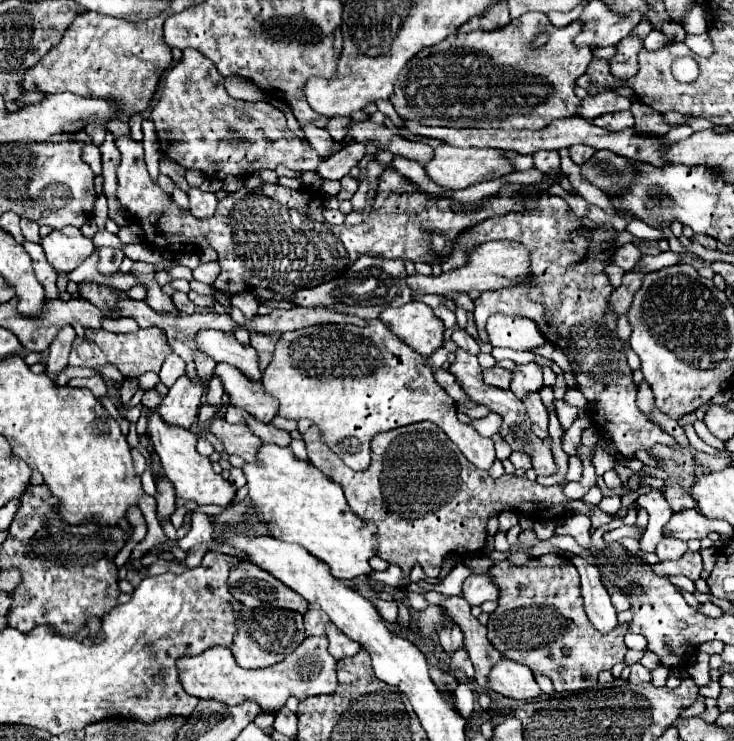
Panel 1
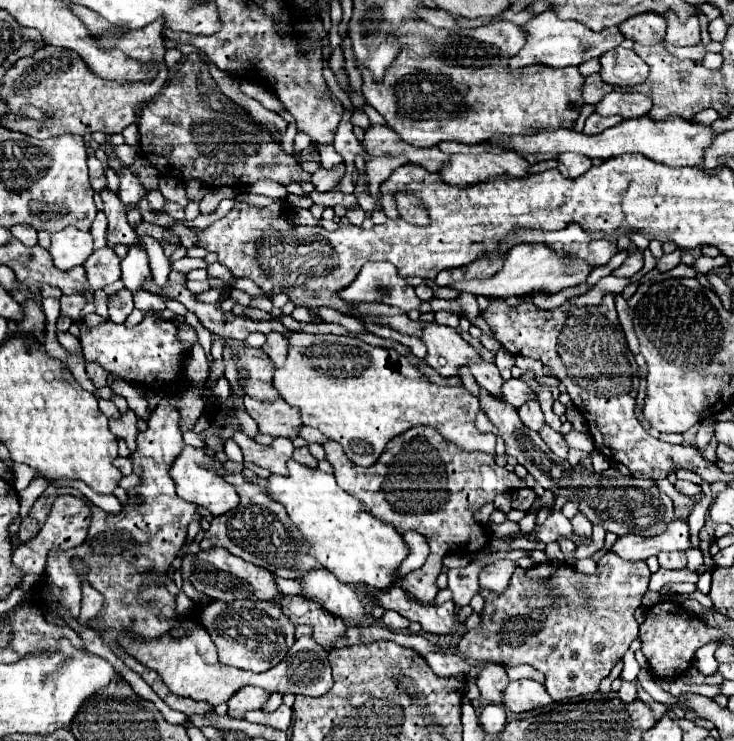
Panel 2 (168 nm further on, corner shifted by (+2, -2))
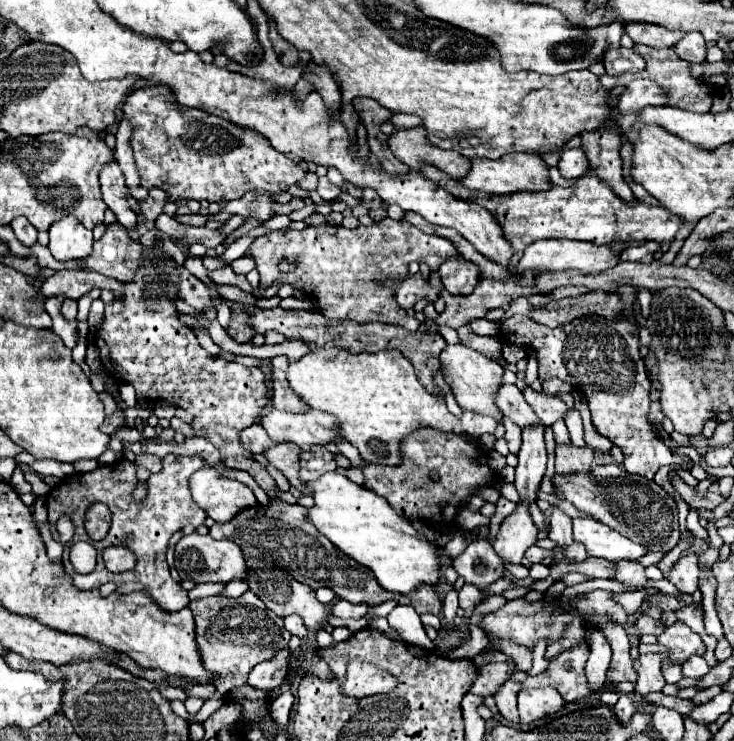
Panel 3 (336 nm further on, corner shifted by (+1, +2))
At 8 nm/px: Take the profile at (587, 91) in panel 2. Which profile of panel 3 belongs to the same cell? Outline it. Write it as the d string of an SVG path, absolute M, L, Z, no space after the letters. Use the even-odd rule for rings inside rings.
M635 44L633 51L641 53L641 57L645 59L647 67L638 74L625 73L619 77L604 74L600 77L600 81L607 90L610 91L619 85L627 86L637 78L653 79L657 85L661 85L667 91L671 105L675 105L675 107L689 107L689 105L695 103L695 113L707 113L711 109L711 103L713 103L713 97L715 97L717 89L713 89L709 83L705 83L701 79L699 81L693 79L691 73L689 73L689 63L683 61L683 59L679 59L673 49L651 49L651 47L645 47L645 45Z

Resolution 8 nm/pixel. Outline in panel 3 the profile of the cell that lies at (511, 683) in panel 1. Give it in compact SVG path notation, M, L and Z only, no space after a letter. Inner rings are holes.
M551 687L519 691L519 715L521 715L523 725L529 725L537 719L553 715L561 711L563 705L565 705L563 697Z

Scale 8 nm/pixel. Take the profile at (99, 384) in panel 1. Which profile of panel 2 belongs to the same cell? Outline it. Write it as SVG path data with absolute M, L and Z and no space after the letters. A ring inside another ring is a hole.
M86 363L86 372L97 389L106 387L106 371L99 363Z

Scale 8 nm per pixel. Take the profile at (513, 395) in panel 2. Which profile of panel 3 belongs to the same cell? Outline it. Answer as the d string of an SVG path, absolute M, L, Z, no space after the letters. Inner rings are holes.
M527 387L523 391L525 395L525 401L533 407L533 411L537 413L537 417L547 425L551 427L555 421L559 419L565 419L565 415L569 413L569 407L557 399L557 397L547 397L545 393L535 393L531 387Z

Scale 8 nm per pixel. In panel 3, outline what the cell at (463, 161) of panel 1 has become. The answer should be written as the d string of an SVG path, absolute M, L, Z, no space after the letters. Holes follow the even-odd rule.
M511 153L511 157L501 157L499 161L491 159L471 159L471 171L461 183L467 189L475 189L487 195L509 195L519 191L547 191L551 189L549 169L541 157L535 153Z

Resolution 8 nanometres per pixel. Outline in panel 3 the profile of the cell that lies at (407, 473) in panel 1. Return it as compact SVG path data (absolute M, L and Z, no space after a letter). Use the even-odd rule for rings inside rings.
M417 429L411 437L405 437L401 443L403 463L397 467L387 465L367 465L361 467L365 475L365 487L385 497L389 505L403 517L419 515L437 523L439 519L449 523L455 519L457 511L463 507L475 489L495 483L495 473L487 465L487 455L479 453L479 447L465 441L465 435L443 435L435 429ZM437 471L439 481L431 481L429 473Z

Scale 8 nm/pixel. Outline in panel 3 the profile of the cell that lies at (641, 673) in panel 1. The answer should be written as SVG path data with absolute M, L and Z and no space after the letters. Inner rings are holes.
M625 693L619 697L619 701L617 701L617 705L613 707L613 711L615 711L615 719L621 723L621 725L627 725L629 721L631 721L631 715L635 713L635 705L633 705L633 701L631 701L631 697L627 697Z

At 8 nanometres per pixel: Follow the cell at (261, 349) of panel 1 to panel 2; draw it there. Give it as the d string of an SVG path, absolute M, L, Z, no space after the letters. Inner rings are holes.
M272 331L270 335L266 335L266 343L262 345L262 351L272 359L272 363L278 367L282 365L282 361L286 359L286 337L282 333L276 333Z

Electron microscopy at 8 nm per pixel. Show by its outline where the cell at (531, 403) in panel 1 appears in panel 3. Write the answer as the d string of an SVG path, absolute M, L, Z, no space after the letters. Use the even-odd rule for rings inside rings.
M557 445L555 449L555 471L559 475L571 475L571 473L589 473L593 463L595 449L591 447L565 447Z

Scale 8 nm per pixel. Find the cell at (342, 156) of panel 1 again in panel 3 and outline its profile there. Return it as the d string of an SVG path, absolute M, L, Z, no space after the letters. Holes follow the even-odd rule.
M319 177L319 185L317 185L317 193L321 199L325 201L333 201L335 197L341 195L341 189L337 185L333 185L327 177Z

